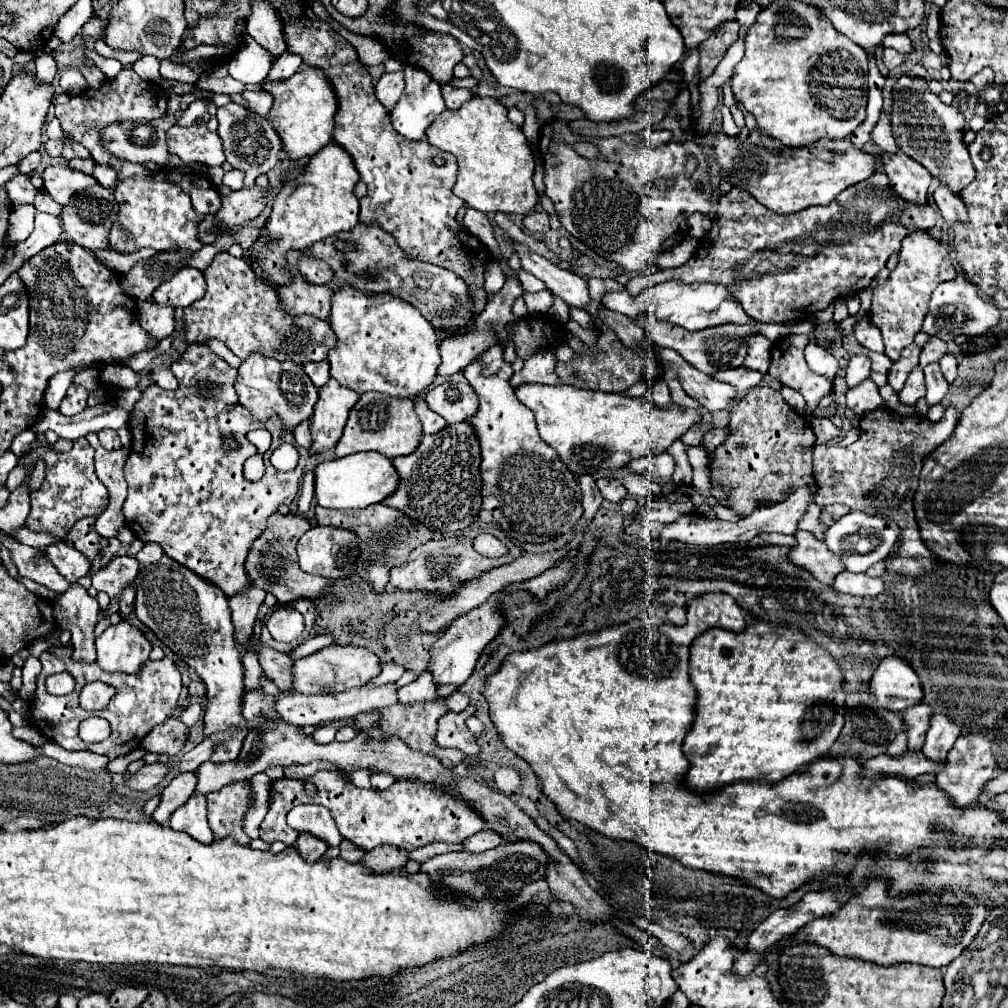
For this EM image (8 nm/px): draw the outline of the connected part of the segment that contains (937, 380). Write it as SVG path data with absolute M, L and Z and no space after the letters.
M938 363L926 365L924 375L926 375L926 401L930 407L930 405L936 405L944 399L944 395L948 393L948 381L944 379Z

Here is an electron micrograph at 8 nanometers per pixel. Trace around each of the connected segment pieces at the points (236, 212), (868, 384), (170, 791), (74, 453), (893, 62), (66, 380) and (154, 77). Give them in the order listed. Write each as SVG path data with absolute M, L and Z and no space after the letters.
M252 185L234 191L230 197L222 197L222 209L218 211L220 225L236 227L256 219L264 211L268 203L268 195L270 195L270 187L260 189L258 185Z
M866 379L858 387L848 389L846 407L852 409L856 415L864 415L872 409L884 407L884 399L878 393L878 385L872 379Z
M180 773L176 775L176 779L170 781L170 785L162 791L162 801L158 805L158 809L152 813L152 819L156 823L168 825L168 817L174 813L174 809L178 809L180 805L184 805L188 801L188 797L194 793L194 785L196 785L196 777L194 773Z
M86 439L74 441L70 451L58 453L52 447L44 449L32 449L26 455L22 455L22 465L26 471L24 483L30 481L30 471L36 463L36 459L44 459L48 469L46 469L46 479L38 491L30 491L30 515L26 519L26 527L36 531L36 533L50 533L58 539L64 539L68 531L74 527L74 523L82 517L98 517L106 507L108 507L108 491L100 483L94 471L94 449L88 445Z
M884 49L884 53L882 53L882 63L884 63L888 69L898 67L902 61L904 61L904 55L902 55L902 53L898 53L898 51L894 51L894 49Z
M64 371L64 373L56 373L52 379L50 379L50 385L44 393L44 405L50 407L50 409L58 409L58 405L62 403L68 387L72 385L72 375L76 371Z
M144 55L142 59L138 59L132 67L144 81L154 81L158 83L160 75L158 75L158 69L160 69L160 59L158 57L150 57L150 55Z

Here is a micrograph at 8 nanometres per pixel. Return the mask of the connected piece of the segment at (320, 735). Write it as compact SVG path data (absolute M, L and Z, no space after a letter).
M342 719L342 721L336 721L332 725L326 725L326 727L318 727L314 733L312 733L312 739L318 741L318 743L332 743L334 741L334 735L338 731L338 727L342 725L348 725L348 719Z

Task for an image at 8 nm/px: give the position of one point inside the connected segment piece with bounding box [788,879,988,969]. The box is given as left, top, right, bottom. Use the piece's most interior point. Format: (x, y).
(875, 926)

